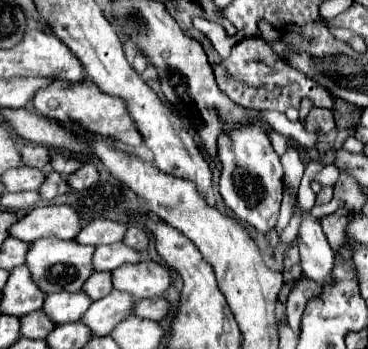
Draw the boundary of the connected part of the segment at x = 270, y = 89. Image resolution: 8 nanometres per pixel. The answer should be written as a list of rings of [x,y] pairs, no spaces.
[[[245,37],[233,45],[233,51],[227,59],[221,59],[217,51],[211,45],[203,45],[209,57],[209,63],[213,67],[217,87],[225,91],[235,103],[249,109],[275,109],[285,113],[289,105],[299,107],[299,101],[303,97],[311,99],[317,107],[331,107],[333,97],[329,91],[325,91],[317,81],[303,75],[299,69],[287,65],[261,37]]]

